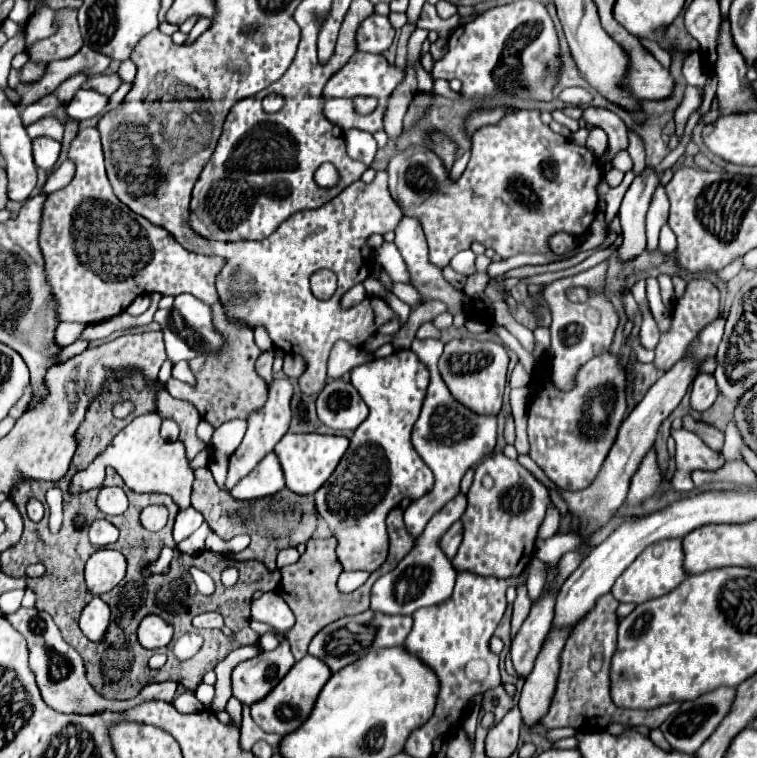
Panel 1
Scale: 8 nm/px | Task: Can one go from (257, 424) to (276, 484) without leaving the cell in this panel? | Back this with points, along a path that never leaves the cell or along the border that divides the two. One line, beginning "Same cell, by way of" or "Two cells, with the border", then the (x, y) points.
Two cells, with the border (235, 485), (259, 465), (260, 460), (263, 460), (264, 456), (273, 452)

